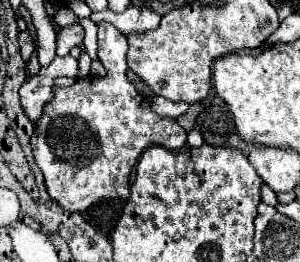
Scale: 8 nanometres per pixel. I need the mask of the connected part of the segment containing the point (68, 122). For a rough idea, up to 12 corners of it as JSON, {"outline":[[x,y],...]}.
{"outline":[[99,22],[105,76],[57,88],[31,148],[67,212],[129,198],[149,146],[185,130],[141,106],[127,38]]}

